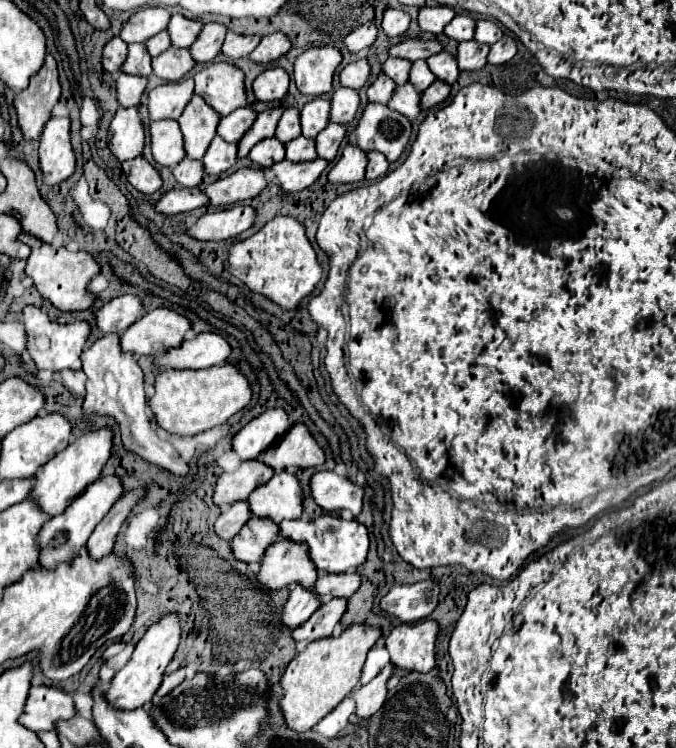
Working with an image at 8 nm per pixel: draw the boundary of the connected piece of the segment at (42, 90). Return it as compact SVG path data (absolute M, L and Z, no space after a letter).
M51 54L37 74L31 76L29 86L15 96L13 108L17 112L17 124L25 140L37 140L45 122L51 118L51 108L59 102L61 86L57 80L57 64Z

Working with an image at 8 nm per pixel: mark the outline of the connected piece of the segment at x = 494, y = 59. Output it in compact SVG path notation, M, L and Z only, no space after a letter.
M503 36L501 40L497 40L493 46L491 46L491 54L489 54L489 64L505 64L509 62L517 52L517 46L515 46L515 40L509 38L509 36Z

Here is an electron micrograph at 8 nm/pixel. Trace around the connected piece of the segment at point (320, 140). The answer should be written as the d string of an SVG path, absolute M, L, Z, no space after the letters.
M327 126L325 130L321 130L315 138L317 156L331 162L337 156L339 144L345 140L345 134L347 134L347 126Z

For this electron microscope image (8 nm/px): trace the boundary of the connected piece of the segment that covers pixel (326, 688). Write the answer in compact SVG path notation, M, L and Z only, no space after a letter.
M349 626L341 636L329 636L309 644L301 654L297 654L285 668L281 676L283 698L279 702L285 726L293 732L311 730L323 716L327 716L361 678L365 656L369 648L381 636L379 628L373 626Z

